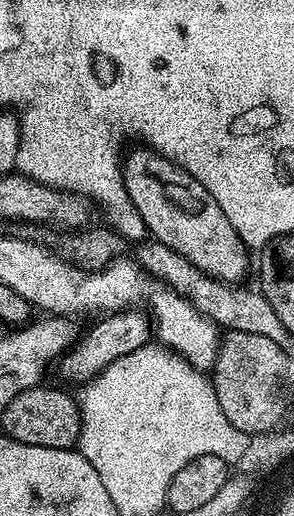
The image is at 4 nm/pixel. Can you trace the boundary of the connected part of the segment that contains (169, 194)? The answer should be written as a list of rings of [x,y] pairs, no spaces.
[[[137,147],[124,154],[121,161],[121,182],[127,195],[143,219],[148,236],[152,240],[179,251],[183,259],[195,263],[199,271],[210,273],[220,281],[237,283],[249,269],[250,250],[239,239],[235,227],[223,215],[223,207],[211,199],[209,192],[187,171],[183,171],[166,157],[160,157],[154,149]]]

